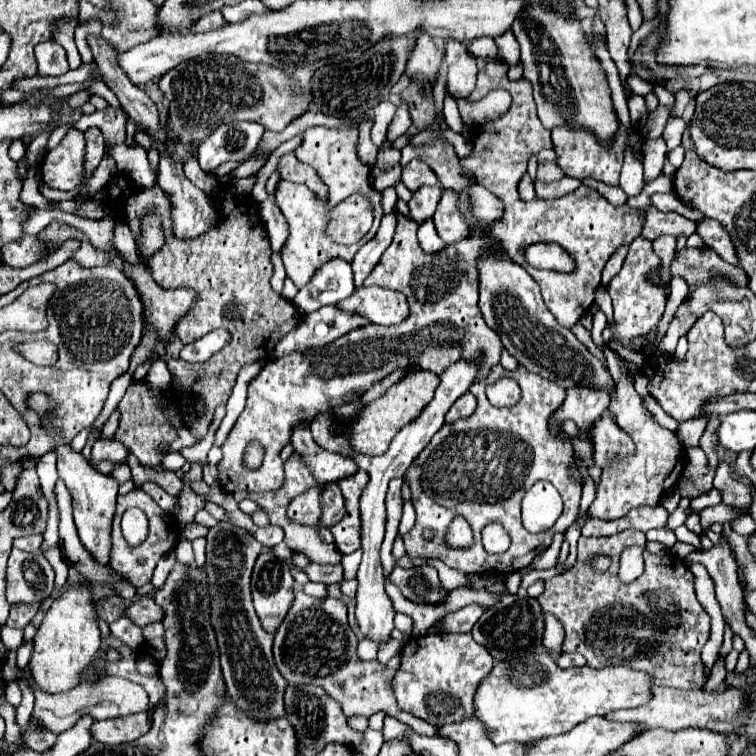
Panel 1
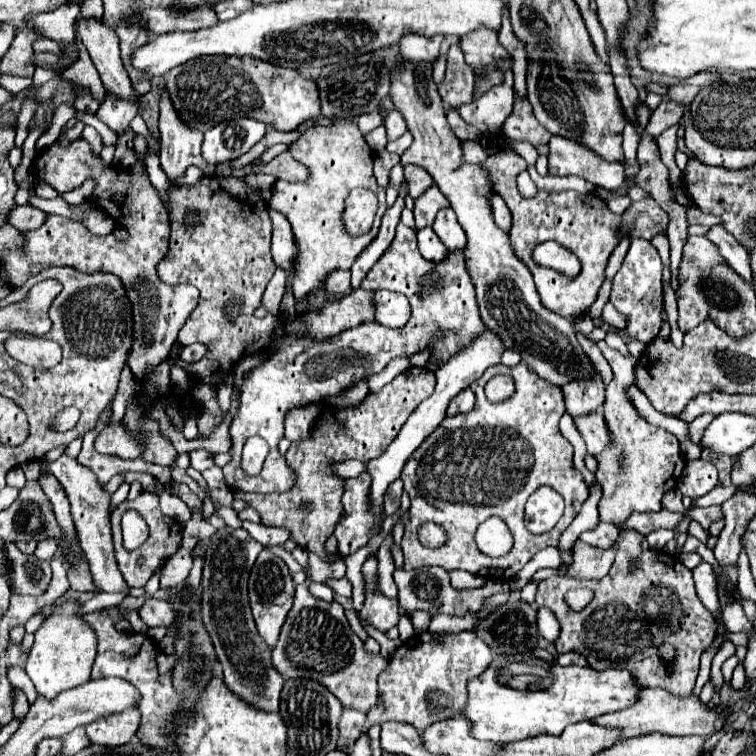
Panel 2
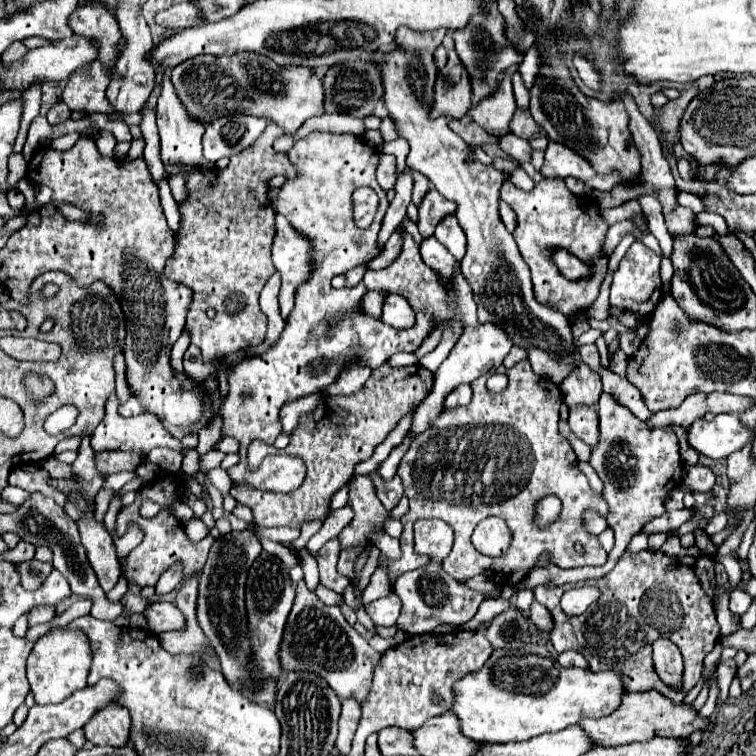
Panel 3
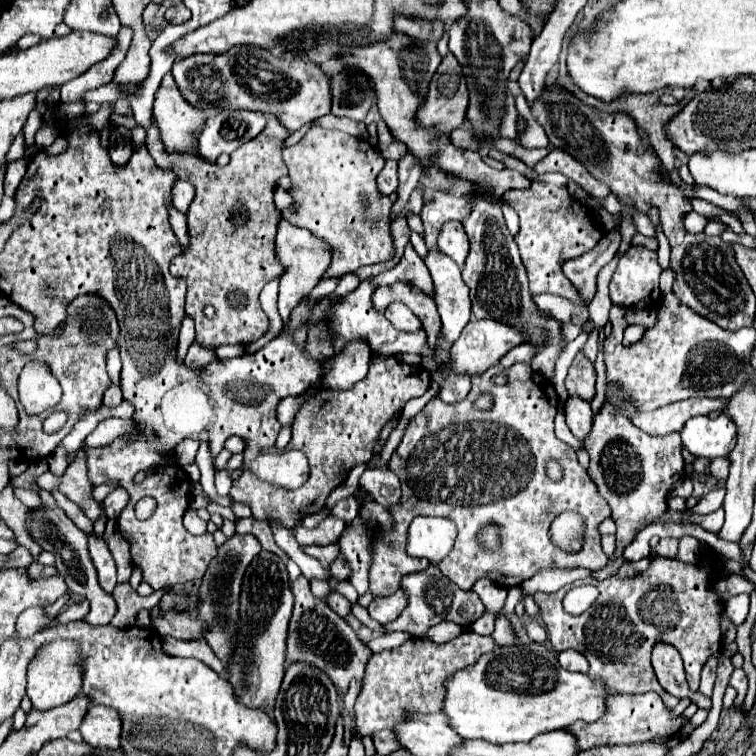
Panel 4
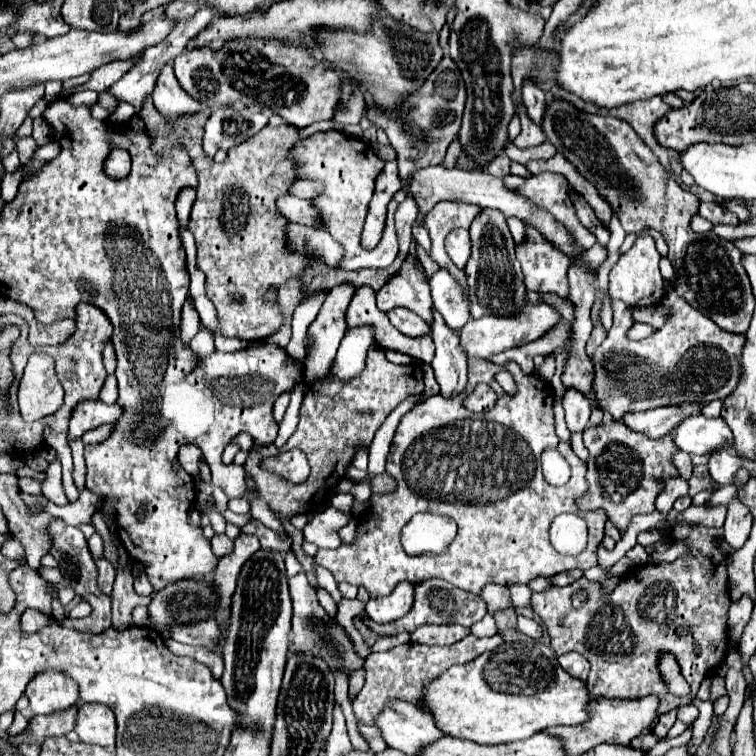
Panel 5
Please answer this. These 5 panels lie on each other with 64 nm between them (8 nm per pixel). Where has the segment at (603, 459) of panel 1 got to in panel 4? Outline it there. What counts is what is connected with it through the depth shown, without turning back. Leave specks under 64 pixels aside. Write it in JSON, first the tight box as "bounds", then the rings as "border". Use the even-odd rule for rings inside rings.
{"bounds":[564,396,594,440],"border":[[[570,396],[564,404],[564,412],[566,412],[566,424],[570,432],[580,440],[586,438],[594,418],[590,404],[586,400],[580,400],[578,396]]]}

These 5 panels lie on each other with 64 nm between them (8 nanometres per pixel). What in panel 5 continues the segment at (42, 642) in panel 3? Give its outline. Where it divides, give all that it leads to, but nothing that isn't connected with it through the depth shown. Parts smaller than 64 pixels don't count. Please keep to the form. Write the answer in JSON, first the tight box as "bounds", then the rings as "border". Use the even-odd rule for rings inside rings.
{"bounds":[26,670,78,716],"border":[[[50,670],[46,674],[38,674],[38,678],[30,682],[26,696],[30,700],[32,712],[46,716],[72,708],[78,702],[78,686],[74,686],[70,678],[54,674],[54,670]]]}

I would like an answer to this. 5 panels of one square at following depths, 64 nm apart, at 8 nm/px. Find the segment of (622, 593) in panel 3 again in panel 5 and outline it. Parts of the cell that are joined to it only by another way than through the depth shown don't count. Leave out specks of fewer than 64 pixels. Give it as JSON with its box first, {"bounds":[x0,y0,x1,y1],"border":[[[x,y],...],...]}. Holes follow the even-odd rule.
{"bounds":[530,522,730,718],"border":[[[676,522],[668,532],[672,542],[682,542],[688,548],[686,556],[680,556],[672,564],[646,564],[642,568],[632,570],[628,576],[622,578],[618,588],[610,596],[602,596],[598,582],[588,582],[584,578],[568,584],[568,586],[550,586],[542,592],[532,592],[530,604],[532,610],[544,620],[544,626],[552,638],[552,648],[560,656],[564,652],[578,652],[588,658],[590,662],[590,676],[588,676],[588,692],[590,698],[644,698],[644,696],[658,696],[658,718],[678,706],[690,704],[696,698],[696,692],[704,678],[718,672],[724,664],[728,652],[728,608],[730,608],[730,594],[728,594],[728,556],[724,550],[718,548],[716,536],[722,538],[722,528],[706,528],[700,524],[686,524]],[[586,590],[588,602],[574,610],[570,608],[570,600],[576,592]],[[662,654],[672,654],[678,662],[680,674],[690,684],[690,696],[674,696],[668,692],[658,664]]]}

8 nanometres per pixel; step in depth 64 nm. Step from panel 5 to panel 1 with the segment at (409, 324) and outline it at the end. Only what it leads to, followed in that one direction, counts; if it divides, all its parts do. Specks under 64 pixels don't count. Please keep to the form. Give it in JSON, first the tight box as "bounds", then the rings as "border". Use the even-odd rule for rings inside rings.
{"bounds":[338,286,408,326],"border":[[[360,286],[346,300],[338,302],[342,310],[366,316],[374,324],[394,326],[408,316],[408,300],[402,292],[386,288]]]}

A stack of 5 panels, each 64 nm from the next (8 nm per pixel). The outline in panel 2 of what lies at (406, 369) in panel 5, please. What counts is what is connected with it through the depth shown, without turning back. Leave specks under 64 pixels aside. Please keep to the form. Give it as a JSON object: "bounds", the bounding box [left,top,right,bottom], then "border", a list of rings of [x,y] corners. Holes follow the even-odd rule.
{"bounds":[234,368,434,560],"border":[[[408,368],[398,374],[390,384],[386,384],[378,392],[368,392],[368,396],[356,404],[346,408],[324,406],[316,428],[312,428],[310,436],[302,442],[292,442],[288,448],[288,464],[296,472],[296,486],[282,494],[254,494],[236,490],[234,494],[252,506],[264,526],[284,526],[292,532],[292,540],[308,552],[314,550],[322,560],[326,560],[324,542],[332,534],[336,522],[342,512],[342,478],[334,474],[332,466],[344,460],[370,460],[378,458],[386,446],[396,438],[398,430],[404,426],[406,418],[418,408],[422,400],[426,400],[434,390],[434,372],[426,368]]]}

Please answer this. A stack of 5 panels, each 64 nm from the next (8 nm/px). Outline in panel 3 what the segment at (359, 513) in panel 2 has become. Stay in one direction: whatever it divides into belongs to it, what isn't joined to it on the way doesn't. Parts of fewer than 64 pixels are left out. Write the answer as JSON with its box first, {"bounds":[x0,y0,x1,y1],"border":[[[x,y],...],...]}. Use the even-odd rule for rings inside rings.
{"bounds":[338,476,388,548],"border":[[[358,476],[350,488],[350,502],[354,510],[354,520],[338,534],[338,540],[344,548],[356,544],[368,544],[368,536],[382,528],[388,512],[380,504],[374,484],[368,476]]]}

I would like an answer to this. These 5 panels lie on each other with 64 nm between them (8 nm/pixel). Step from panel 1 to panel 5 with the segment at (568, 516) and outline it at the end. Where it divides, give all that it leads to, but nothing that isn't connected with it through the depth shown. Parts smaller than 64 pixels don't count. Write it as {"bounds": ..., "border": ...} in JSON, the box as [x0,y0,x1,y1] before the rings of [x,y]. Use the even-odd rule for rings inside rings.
{"bounds":[314,358,606,596],"border":[[[480,358],[468,360],[468,382],[486,382],[490,384],[496,394],[498,402],[492,412],[476,414],[462,406],[462,398],[442,398],[442,394],[426,398],[422,404],[412,408],[406,416],[402,416],[390,446],[390,454],[386,460],[386,472],[396,480],[396,490],[386,494],[372,494],[370,508],[356,528],[356,538],[352,544],[342,546],[342,550],[318,550],[314,562],[332,572],[336,582],[348,582],[354,586],[364,586],[370,596],[384,596],[394,590],[394,586],[402,580],[408,582],[424,582],[432,578],[442,578],[452,582],[454,586],[480,594],[486,584],[526,584],[538,576],[554,576],[560,572],[568,572],[574,568],[586,570],[596,566],[596,548],[604,538],[604,524],[606,514],[600,510],[596,512],[582,512],[574,506],[574,498],[586,492],[586,464],[572,452],[568,442],[562,442],[554,432],[554,394],[552,386],[536,374],[524,374],[516,362],[504,364],[506,370],[512,372],[518,384],[518,396],[510,398],[502,392],[496,384],[492,374],[492,364]],[[554,446],[560,454],[568,460],[574,474],[570,482],[562,488],[550,486],[542,478],[540,468],[540,454],[544,448]],[[418,512],[430,512],[440,516],[450,516],[458,524],[458,534],[454,542],[442,554],[420,554],[408,556],[400,544],[402,526]],[[558,514],[576,514],[586,520],[588,524],[588,546],[578,556],[562,556],[550,544],[548,528]]]}

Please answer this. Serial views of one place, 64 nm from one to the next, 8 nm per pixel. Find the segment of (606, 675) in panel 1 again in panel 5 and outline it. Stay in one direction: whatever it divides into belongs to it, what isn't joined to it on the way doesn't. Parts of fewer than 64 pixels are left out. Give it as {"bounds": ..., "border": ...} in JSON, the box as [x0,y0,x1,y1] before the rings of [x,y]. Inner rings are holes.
{"bounds":[420,640,590,744],"border":[[[522,640],[522,642],[502,642],[498,648],[480,654],[474,662],[456,664],[436,676],[424,690],[420,706],[426,708],[434,724],[452,738],[470,740],[476,744],[502,744],[512,740],[530,738],[550,726],[576,726],[586,722],[586,706],[590,704],[586,684],[566,674],[558,666],[556,654],[550,646],[540,640]]]}

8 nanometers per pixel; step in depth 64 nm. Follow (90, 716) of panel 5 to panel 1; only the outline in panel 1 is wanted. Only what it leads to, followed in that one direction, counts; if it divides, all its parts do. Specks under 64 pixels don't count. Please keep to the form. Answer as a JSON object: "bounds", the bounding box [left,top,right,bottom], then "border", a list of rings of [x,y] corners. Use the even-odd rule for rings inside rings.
{"bounds":[90,714,150,744],"border":[[[130,714],[130,716],[118,716],[110,720],[94,722],[90,728],[90,734],[94,740],[102,744],[124,744],[140,738],[150,730],[148,716],[146,714]]]}

